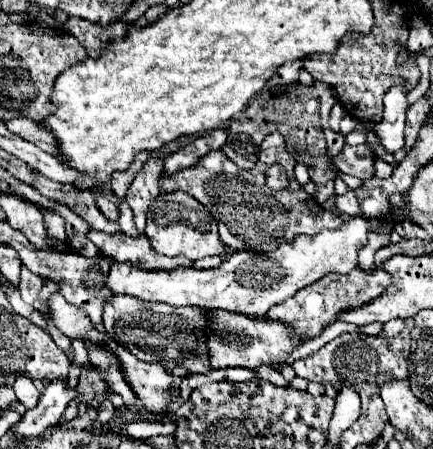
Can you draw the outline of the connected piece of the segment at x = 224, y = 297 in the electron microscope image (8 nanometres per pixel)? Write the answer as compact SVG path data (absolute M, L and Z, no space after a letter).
M352 217L348 223L344 223L340 229L330 231L324 229L316 237L296 237L296 241L286 243L270 253L252 253L252 251L236 251L230 259L226 259L216 269L176 269L176 273L148 273L144 269L136 269L131 263L115 261L108 271L106 287L116 295L130 295L142 301L158 301L168 303L174 307L210 307L210 309L228 309L242 315L264 315L272 305L278 305L286 297L292 297L292 293L300 291L302 287L322 279L324 275L336 271L342 275L348 275L352 269L356 269L356 253L364 245L368 231L376 229L378 221L368 221L364 217Z

